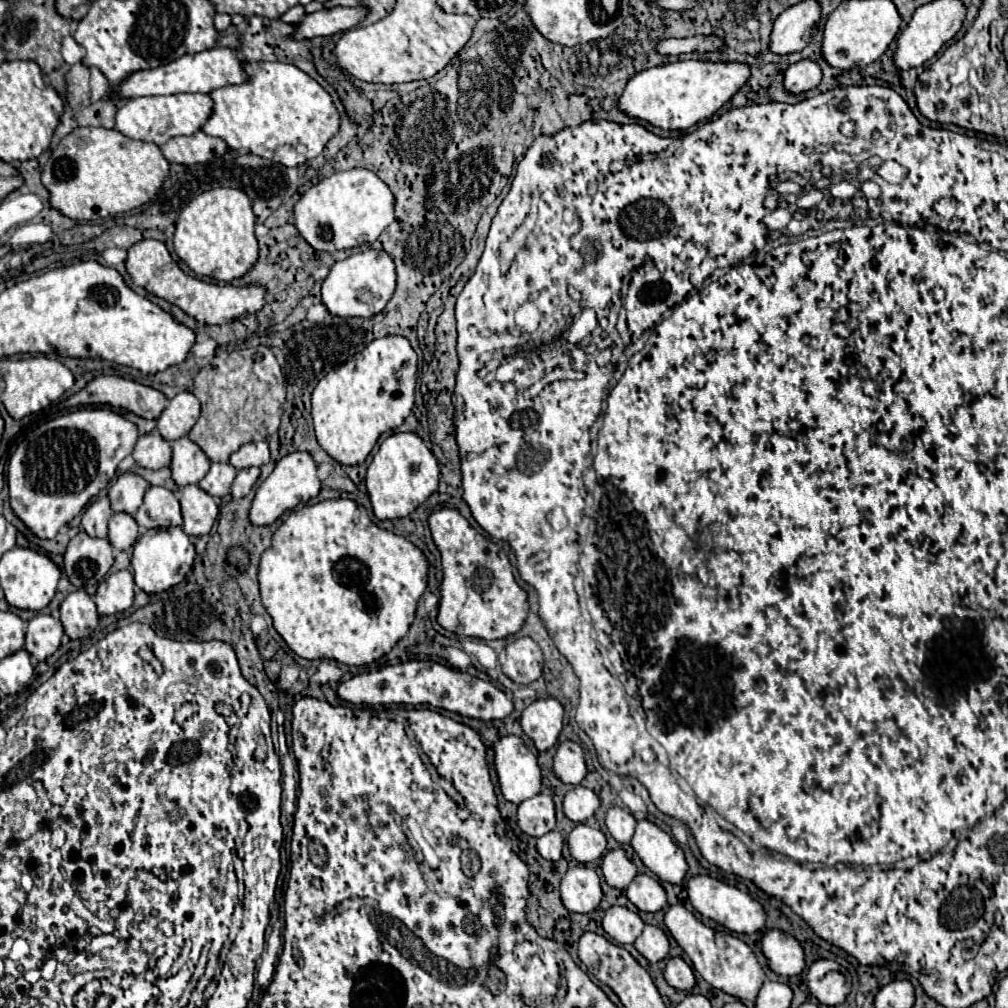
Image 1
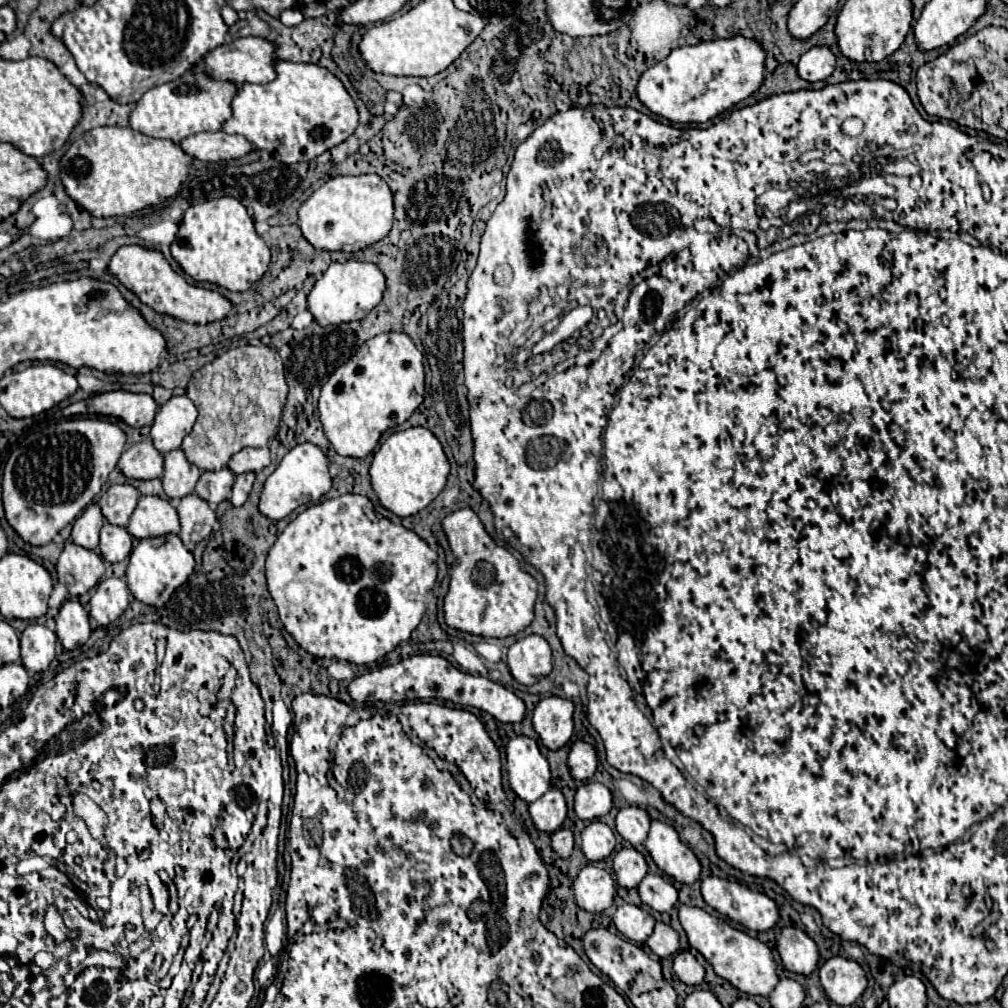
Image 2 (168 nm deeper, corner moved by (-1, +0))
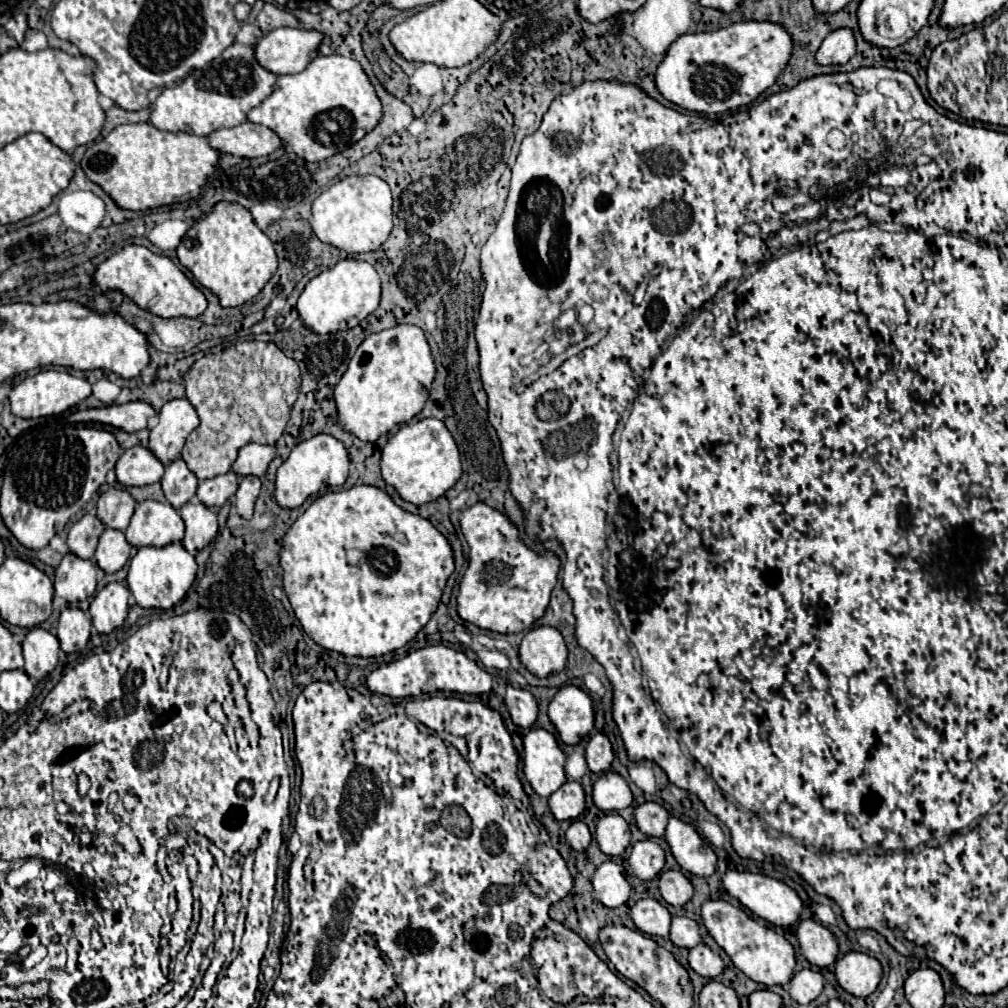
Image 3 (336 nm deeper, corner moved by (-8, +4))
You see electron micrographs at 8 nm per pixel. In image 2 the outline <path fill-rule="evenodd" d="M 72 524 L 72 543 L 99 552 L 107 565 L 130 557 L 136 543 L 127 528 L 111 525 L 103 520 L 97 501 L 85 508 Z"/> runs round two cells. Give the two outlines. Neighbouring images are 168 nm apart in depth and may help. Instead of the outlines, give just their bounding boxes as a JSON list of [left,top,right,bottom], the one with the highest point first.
[[70,501,106,551],[97,523,136,565]]

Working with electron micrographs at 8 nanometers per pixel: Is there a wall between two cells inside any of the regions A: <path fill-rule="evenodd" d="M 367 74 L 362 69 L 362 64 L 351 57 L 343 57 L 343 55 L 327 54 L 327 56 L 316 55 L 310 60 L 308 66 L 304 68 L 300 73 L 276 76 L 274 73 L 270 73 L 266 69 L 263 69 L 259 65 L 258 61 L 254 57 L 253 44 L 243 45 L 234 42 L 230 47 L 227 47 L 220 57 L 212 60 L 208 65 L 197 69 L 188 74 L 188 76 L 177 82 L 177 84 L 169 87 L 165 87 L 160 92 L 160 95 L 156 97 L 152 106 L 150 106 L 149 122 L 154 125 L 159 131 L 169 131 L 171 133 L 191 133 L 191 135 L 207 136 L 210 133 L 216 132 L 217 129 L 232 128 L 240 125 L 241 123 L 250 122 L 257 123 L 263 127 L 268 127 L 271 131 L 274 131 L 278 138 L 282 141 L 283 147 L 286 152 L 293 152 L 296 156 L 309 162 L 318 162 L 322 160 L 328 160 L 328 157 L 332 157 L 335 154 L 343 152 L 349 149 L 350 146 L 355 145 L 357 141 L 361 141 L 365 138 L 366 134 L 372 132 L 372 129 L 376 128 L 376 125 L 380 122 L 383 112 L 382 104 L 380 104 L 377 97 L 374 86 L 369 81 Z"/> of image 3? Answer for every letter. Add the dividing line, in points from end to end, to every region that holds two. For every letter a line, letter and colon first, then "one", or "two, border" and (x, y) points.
A: two, border (277, 76), (272, 90), (245, 115), (247, 121)

